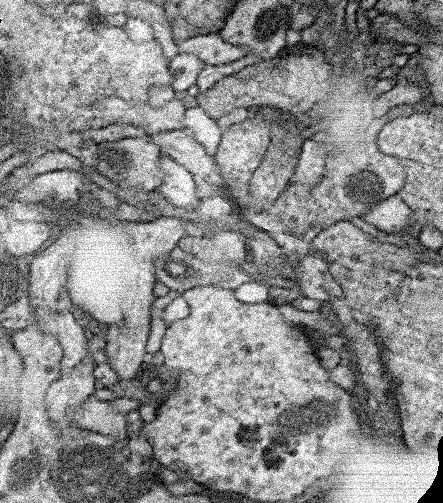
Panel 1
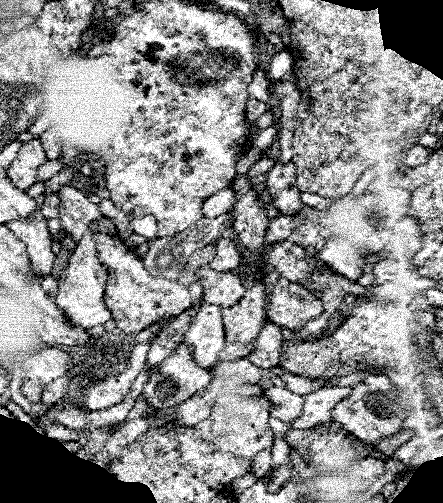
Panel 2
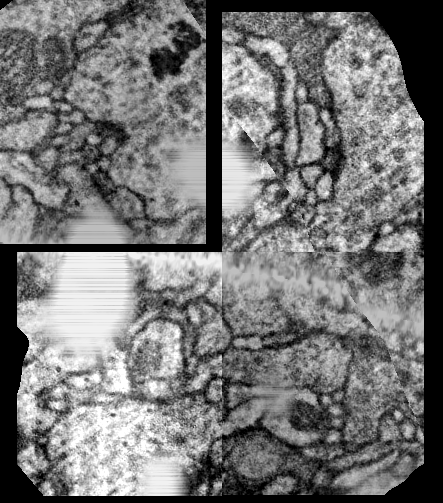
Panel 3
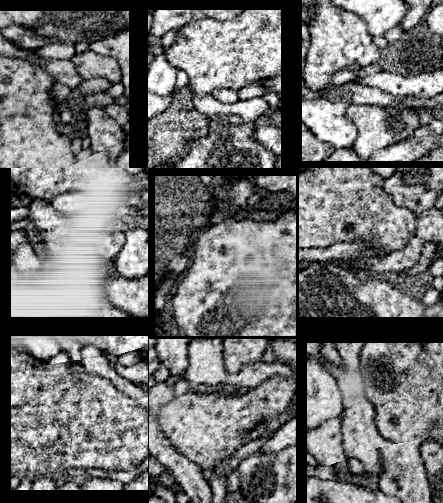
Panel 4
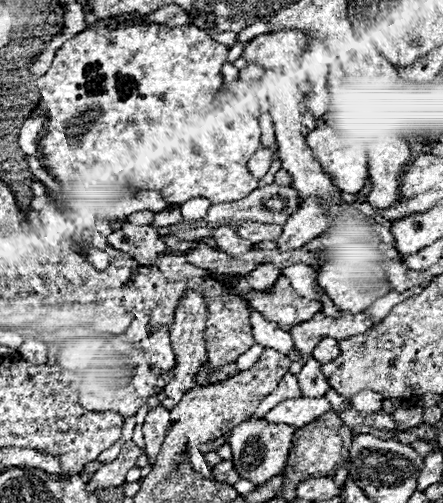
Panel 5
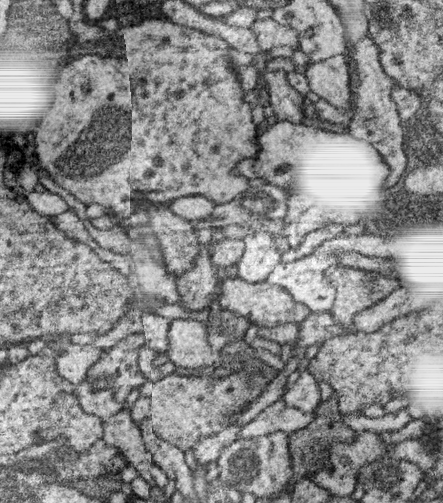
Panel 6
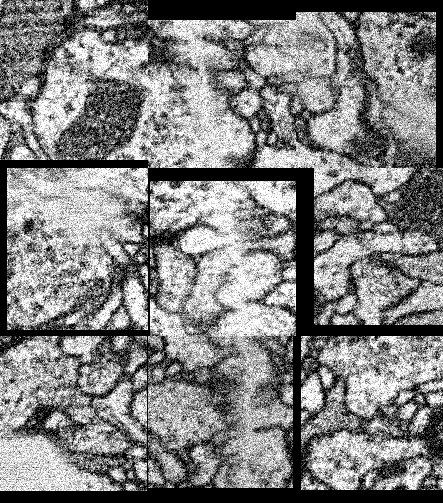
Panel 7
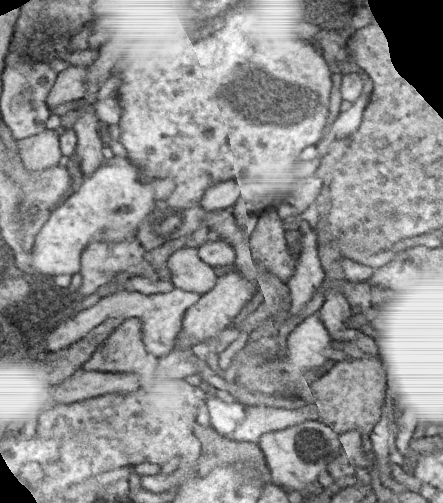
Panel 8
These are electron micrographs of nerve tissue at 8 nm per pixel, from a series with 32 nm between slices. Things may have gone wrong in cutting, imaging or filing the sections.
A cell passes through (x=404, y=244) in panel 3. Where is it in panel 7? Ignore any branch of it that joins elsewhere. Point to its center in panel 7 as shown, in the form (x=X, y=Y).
(x=81, y=341)

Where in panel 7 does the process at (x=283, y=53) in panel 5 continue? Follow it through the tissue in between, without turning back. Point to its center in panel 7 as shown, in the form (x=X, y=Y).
(x=267, y=61)

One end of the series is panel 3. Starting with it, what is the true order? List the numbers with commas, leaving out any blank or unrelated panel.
3, 5, 1, 2, 4, 6, 8, 7

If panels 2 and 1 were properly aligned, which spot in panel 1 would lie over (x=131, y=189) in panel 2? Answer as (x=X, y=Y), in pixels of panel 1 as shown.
(x=182, y=349)

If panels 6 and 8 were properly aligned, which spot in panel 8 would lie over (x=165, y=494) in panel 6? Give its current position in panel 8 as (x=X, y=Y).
(x=407, y=463)

